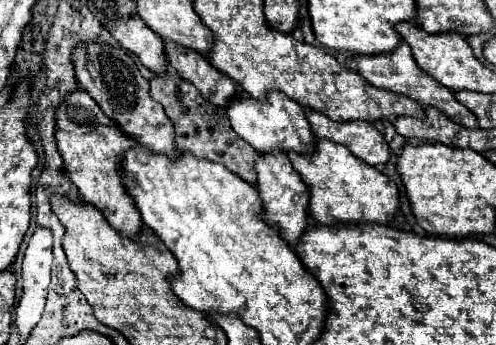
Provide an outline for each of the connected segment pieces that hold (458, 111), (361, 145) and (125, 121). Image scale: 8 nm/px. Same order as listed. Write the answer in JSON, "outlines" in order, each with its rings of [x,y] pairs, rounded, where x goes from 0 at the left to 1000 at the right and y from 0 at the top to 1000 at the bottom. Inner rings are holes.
{"outlines":[[[[808,119],[804,142],[796,154],[772,154],[772,165],[720,165],[720,206],[752,252],[764,252],[764,258],[780,258],[780,264],[792,264],[792,270],[808,270],[808,275],[833,281],[853,310],[877,310],[889,328],[897,328],[901,339],[909,339],[909,351],[921,351],[925,362],[933,362],[942,374],[962,374],[966,368],[966,351],[962,351],[958,328],[950,328],[933,299],[925,299],[917,287],[917,270],[909,258],[901,258],[897,246],[889,246],[885,235],[877,235],[869,217],[853,212],[841,194],[841,183],[837,183],[837,171],[829,159],[829,142],[821,130],[821,119]]],[[[619,322],[619,345],[627,351],[627,374],[635,374],[635,397],[696,420],[716,455],[732,461],[736,472],[776,478],[784,467],[784,420],[752,357],[675,357],[659,333],[643,333],[635,322]]],[[[175,125],[147,148],[147,188],[159,246],[260,397],[268,397],[276,414],[304,432],[308,443],[329,443],[345,461],[357,449],[345,345],[333,333],[329,310],[304,287],[300,235],[284,223],[272,177],[256,159],[252,142],[232,142],[212,125]]]]}

